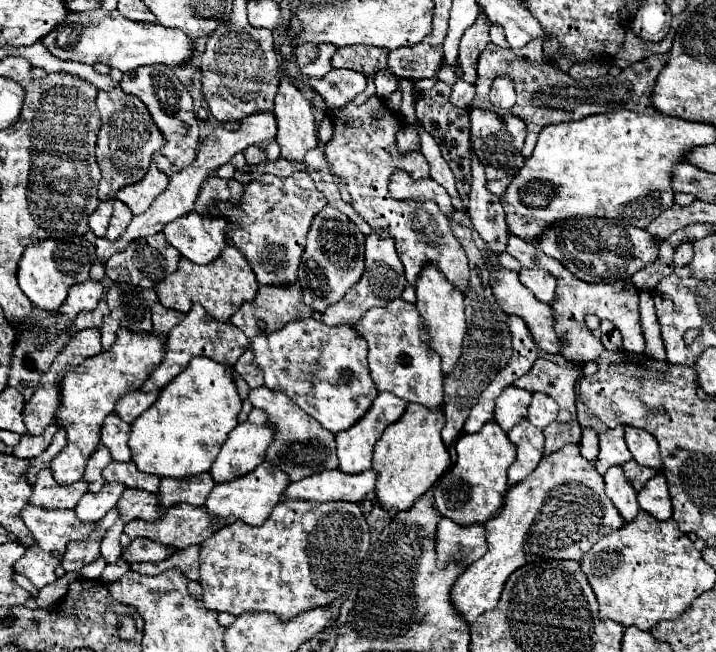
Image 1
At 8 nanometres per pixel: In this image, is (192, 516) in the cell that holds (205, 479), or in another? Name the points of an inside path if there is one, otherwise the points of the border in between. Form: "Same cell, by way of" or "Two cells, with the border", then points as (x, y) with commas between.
Two cells, with the border (164, 509), (171, 507), (172, 505), (178, 505), (178, 503), (187, 503), (188, 505), (193, 506), (205, 506)

